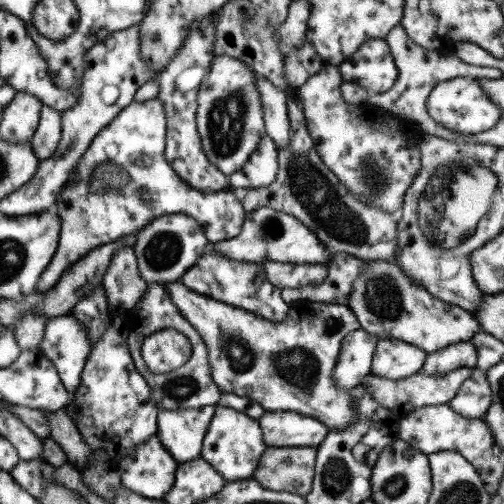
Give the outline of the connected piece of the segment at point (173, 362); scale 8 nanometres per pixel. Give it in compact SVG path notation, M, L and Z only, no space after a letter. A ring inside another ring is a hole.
M160 329L141 344L141 355L150 372L166 374L188 362L192 354L186 335L176 329Z

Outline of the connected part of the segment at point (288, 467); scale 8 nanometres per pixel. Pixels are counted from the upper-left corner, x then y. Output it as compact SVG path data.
M267 447L252 478L267 490L297 493L305 498L312 487L316 458L317 450L312 447Z

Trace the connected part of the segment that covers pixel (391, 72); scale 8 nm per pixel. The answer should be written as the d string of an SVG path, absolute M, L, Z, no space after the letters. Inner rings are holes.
M368 39L352 56L338 65L344 82L364 87L369 93L391 90L398 79L398 69L385 39Z

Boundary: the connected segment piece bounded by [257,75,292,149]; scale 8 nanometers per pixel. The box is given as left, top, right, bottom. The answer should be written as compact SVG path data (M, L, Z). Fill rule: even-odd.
M257 75L257 88L262 100L262 116L265 129L278 149L290 144L290 121L285 93L274 86L270 80Z

